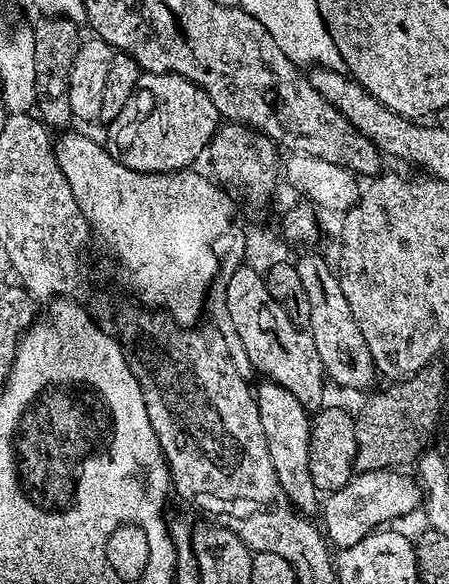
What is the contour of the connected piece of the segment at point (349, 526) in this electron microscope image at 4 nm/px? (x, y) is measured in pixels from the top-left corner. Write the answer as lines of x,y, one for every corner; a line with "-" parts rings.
383,468
373,472
359,472
353,475
351,482
346,486
342,486
337,492
327,493
325,500
328,501
325,504
323,501
322,512
324,508
324,516
328,520
344,520
343,547
358,546
358,542
362,542
362,538
366,538
381,526
391,525
388,524
391,520
396,520
399,516
408,516
415,508
419,509
422,504
422,488
413,477
412,480
404,473
404,470

